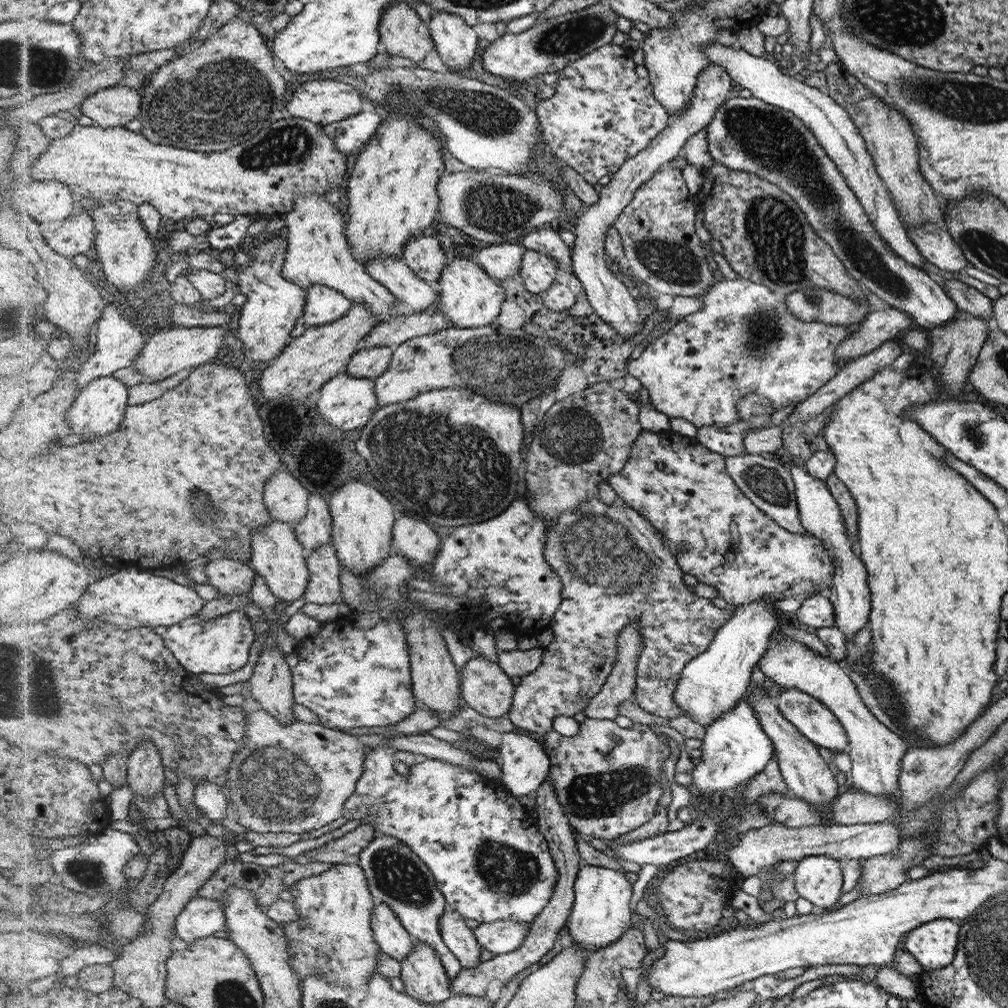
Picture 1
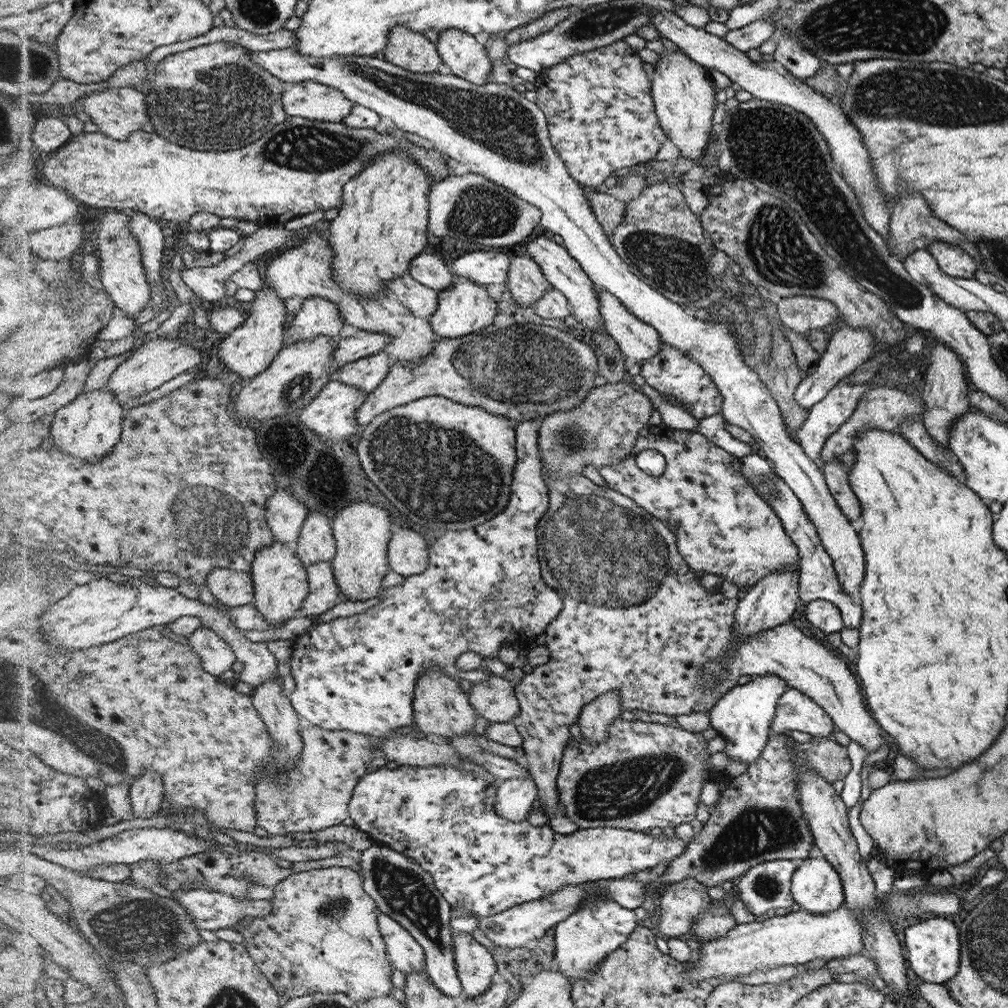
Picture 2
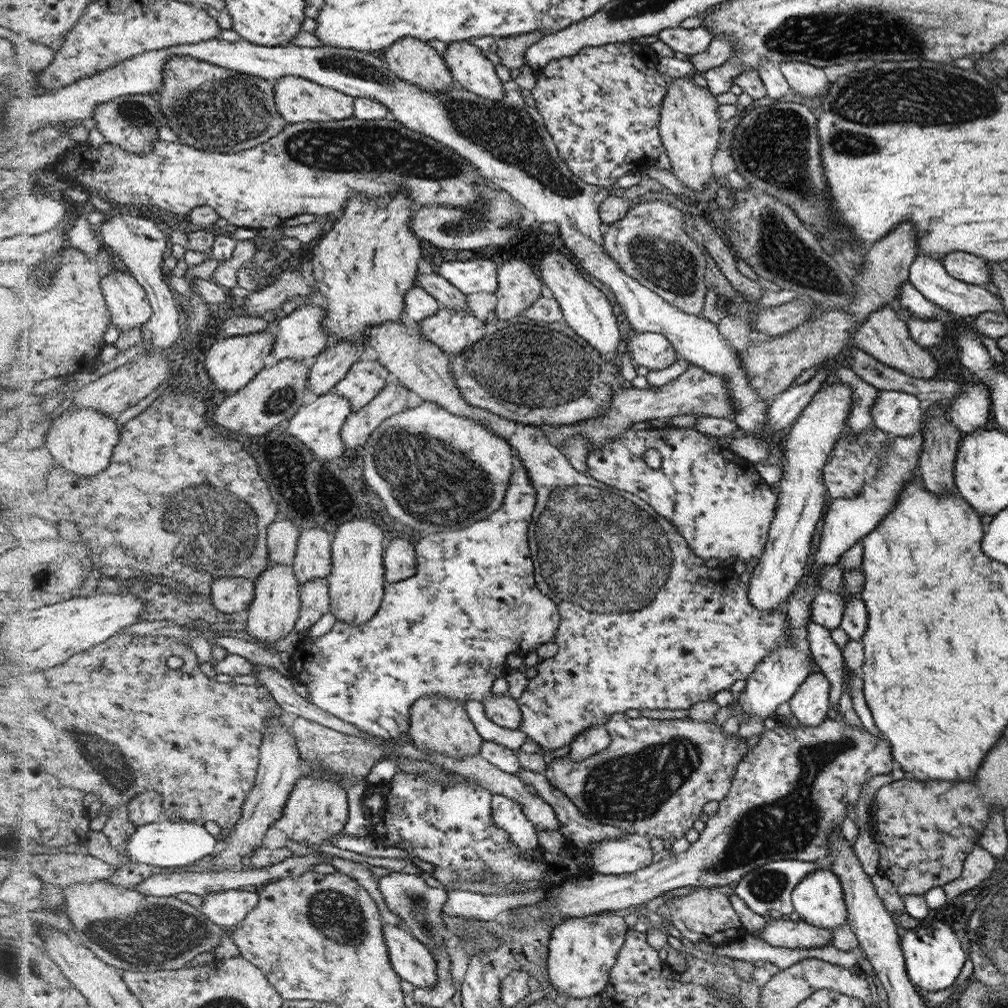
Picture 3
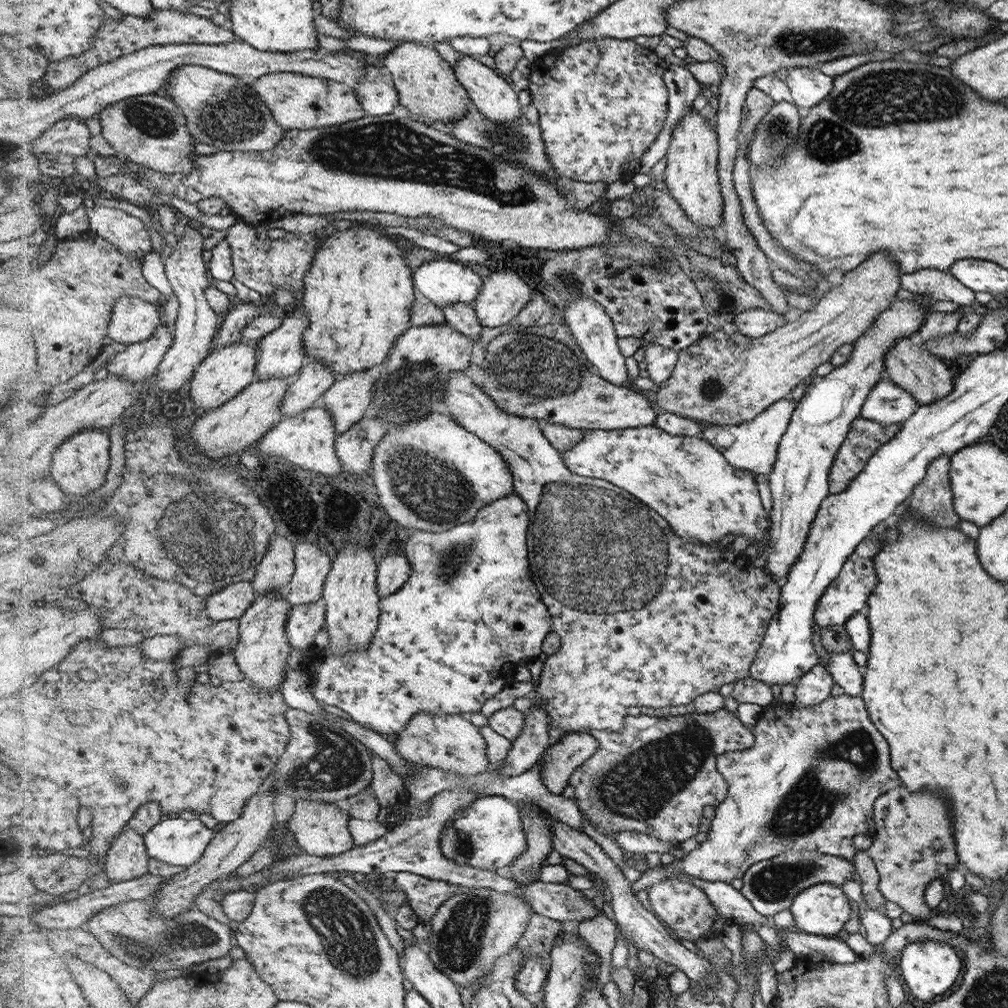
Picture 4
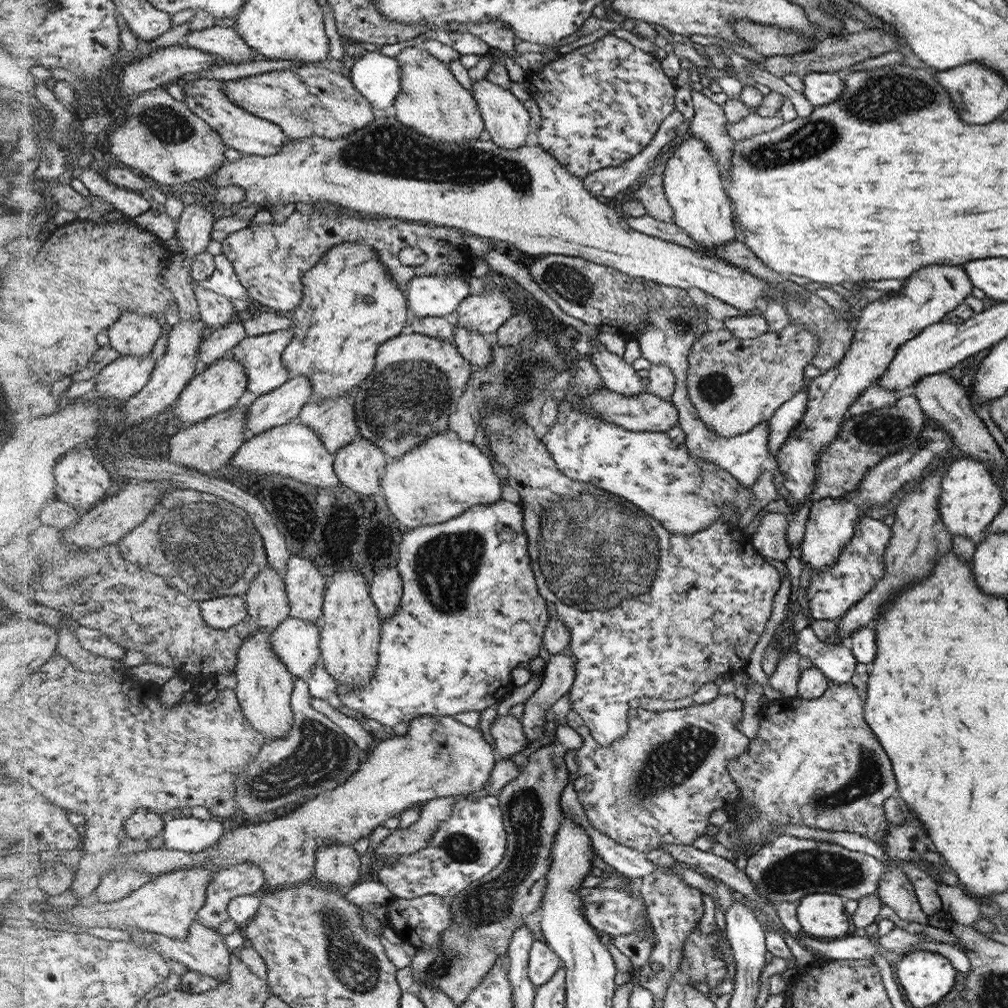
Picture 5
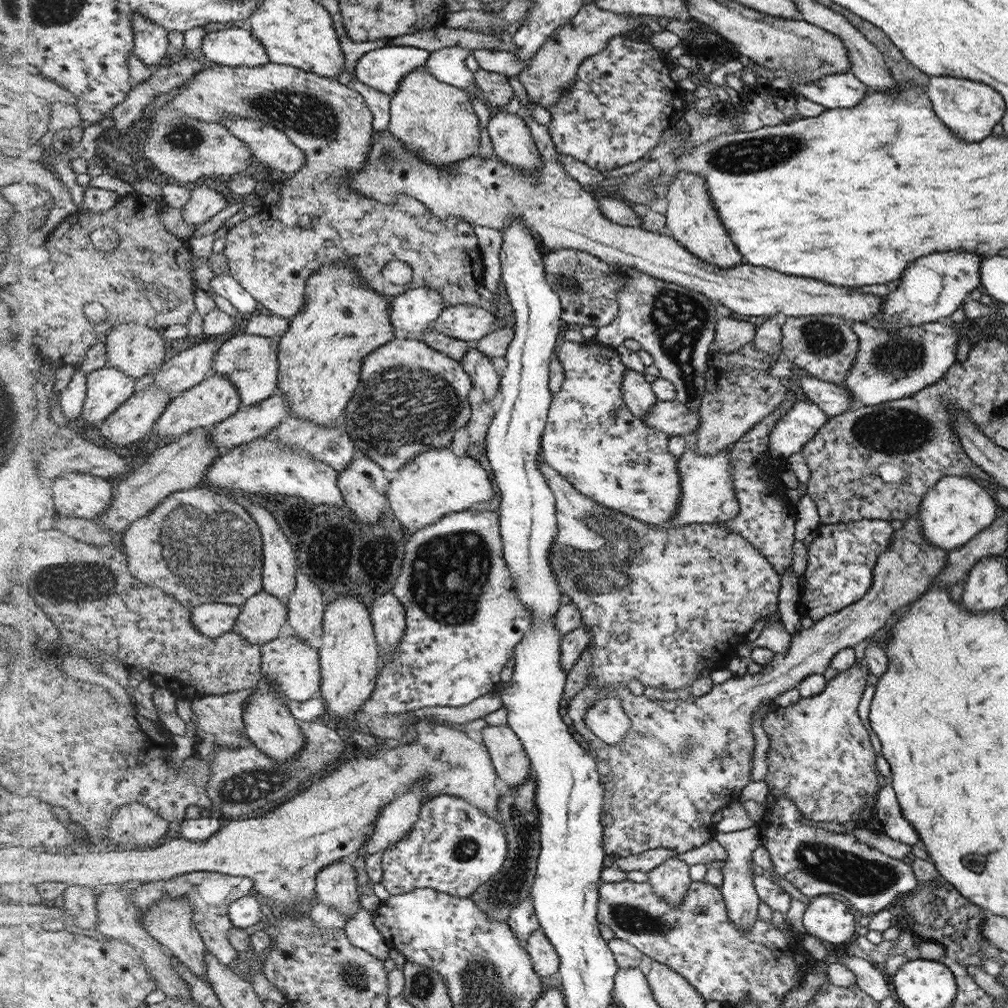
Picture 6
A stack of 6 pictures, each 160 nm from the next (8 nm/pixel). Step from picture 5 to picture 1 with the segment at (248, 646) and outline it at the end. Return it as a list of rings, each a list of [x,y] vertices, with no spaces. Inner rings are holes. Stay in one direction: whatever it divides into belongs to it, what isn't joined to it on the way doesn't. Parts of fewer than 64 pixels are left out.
[[[273,519],[266,527],[254,532],[253,566],[270,588],[270,592],[281,602],[294,602],[304,596],[310,580],[310,569],[307,567],[307,551],[295,535],[292,525]]]

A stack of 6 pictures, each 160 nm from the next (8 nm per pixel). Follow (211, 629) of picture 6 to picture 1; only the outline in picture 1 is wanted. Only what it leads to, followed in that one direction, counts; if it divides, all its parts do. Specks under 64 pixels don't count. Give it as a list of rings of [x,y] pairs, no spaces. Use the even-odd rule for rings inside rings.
[[[224,557],[207,563],[209,583],[229,595],[245,595],[254,588],[257,570],[240,559]]]

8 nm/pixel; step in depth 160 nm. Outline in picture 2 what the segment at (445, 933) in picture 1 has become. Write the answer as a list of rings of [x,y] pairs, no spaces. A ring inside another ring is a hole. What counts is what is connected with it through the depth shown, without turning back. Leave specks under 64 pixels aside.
[[[456,931],[454,941],[456,965],[459,966],[464,992],[468,999],[474,1000],[491,988],[492,977],[498,972],[496,962],[492,953],[472,934]]]

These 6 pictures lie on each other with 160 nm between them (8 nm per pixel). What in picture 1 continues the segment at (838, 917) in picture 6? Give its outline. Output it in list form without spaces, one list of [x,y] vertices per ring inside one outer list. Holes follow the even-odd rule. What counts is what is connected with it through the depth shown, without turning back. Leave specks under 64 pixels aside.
[[[825,855],[808,856],[797,863],[798,867],[794,872],[795,890],[799,897],[810,901],[814,908],[827,910],[832,908],[842,896],[843,887],[843,863],[840,860],[832,859]]]

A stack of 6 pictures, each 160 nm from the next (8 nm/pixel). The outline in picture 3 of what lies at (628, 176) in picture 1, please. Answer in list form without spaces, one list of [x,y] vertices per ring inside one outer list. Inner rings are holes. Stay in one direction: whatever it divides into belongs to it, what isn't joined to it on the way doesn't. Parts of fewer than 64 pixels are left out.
[[[622,324],[624,338],[632,364],[644,366],[650,371],[670,368],[679,358],[679,352],[664,335],[655,332],[639,332]]]

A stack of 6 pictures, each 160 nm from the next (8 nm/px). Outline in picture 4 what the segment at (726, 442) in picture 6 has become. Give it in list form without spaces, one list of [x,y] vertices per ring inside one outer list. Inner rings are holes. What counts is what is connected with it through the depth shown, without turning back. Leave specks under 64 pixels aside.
[[[876,254],[864,268],[854,268],[844,276],[843,282],[832,287],[828,293],[811,308],[803,313],[798,320],[786,323],[774,332],[765,334],[759,339],[748,338],[742,333],[726,334],[723,330],[708,331],[703,339],[693,343],[689,348],[679,353],[674,374],[662,387],[651,392],[651,402],[658,413],[671,413],[694,419],[700,422],[710,422],[729,428],[754,420],[768,408],[789,397],[789,394],[803,381],[809,381],[821,364],[828,363],[844,344],[854,344],[867,332],[875,319],[888,310],[897,299],[896,292],[902,287],[902,272],[899,264],[892,262],[888,254]]]

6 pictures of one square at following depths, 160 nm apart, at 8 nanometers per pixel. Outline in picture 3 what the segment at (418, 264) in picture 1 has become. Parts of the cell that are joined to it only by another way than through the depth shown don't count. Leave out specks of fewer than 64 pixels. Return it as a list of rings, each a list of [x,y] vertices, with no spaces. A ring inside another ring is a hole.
[[[436,271],[420,273],[418,285],[436,298],[442,308],[470,311],[466,295],[450,284],[450,281],[443,279]]]

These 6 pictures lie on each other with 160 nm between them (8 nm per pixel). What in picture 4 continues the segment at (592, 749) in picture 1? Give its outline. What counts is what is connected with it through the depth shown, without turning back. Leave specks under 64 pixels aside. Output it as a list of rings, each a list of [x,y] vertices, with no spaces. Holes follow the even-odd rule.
[[[721,708],[715,713],[692,712],[682,716],[667,715],[660,718],[641,714],[638,716],[627,715],[624,721],[625,723],[620,734],[612,731],[588,731],[594,738],[599,739],[598,750],[596,754],[594,753],[594,756],[592,755],[592,762],[596,762],[596,768],[594,768],[594,774],[592,774],[592,780],[590,780],[590,804],[596,808],[596,814],[598,814],[598,818],[594,822],[608,822],[606,830],[624,830],[624,832],[636,832],[667,841],[668,843],[684,843],[686,840],[694,837],[694,834],[698,834],[700,820],[704,816],[704,806],[718,807],[727,798],[728,792],[730,792],[727,779],[723,776],[723,773],[718,772],[718,757],[725,752],[736,752],[750,748],[755,743],[753,728],[745,726],[738,719],[736,713],[730,713],[725,708]]]

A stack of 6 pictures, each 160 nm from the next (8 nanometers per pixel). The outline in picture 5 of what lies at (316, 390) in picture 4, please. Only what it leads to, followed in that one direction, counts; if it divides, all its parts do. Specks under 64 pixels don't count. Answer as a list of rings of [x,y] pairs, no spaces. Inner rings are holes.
[[[291,376],[280,388],[258,397],[248,413],[249,436],[296,420],[300,410],[311,400],[312,393],[312,382],[308,378]]]

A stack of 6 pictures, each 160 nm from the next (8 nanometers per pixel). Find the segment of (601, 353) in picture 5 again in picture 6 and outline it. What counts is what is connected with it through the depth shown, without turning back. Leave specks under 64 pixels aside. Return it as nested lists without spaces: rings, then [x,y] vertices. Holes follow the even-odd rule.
[[[628,369],[627,375],[624,376],[622,391],[627,408],[640,420],[646,420],[652,407],[659,402],[658,397],[652,392],[651,379],[632,369]]]

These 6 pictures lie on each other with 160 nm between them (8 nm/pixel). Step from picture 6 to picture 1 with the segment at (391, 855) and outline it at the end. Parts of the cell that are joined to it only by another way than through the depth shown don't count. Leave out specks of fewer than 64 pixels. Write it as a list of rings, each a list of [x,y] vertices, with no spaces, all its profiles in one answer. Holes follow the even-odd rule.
[[[510,731],[502,733],[502,741],[498,748],[501,750],[502,772],[499,781],[505,791],[516,800],[518,796],[534,795],[551,771],[551,761],[545,751],[544,743],[522,732]]]

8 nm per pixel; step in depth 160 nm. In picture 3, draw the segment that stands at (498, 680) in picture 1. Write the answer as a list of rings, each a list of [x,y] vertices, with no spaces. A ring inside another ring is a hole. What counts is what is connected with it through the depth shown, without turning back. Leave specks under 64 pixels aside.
[[[490,695],[482,700],[486,716],[510,730],[518,729],[521,723],[521,710],[516,699],[510,695]]]

